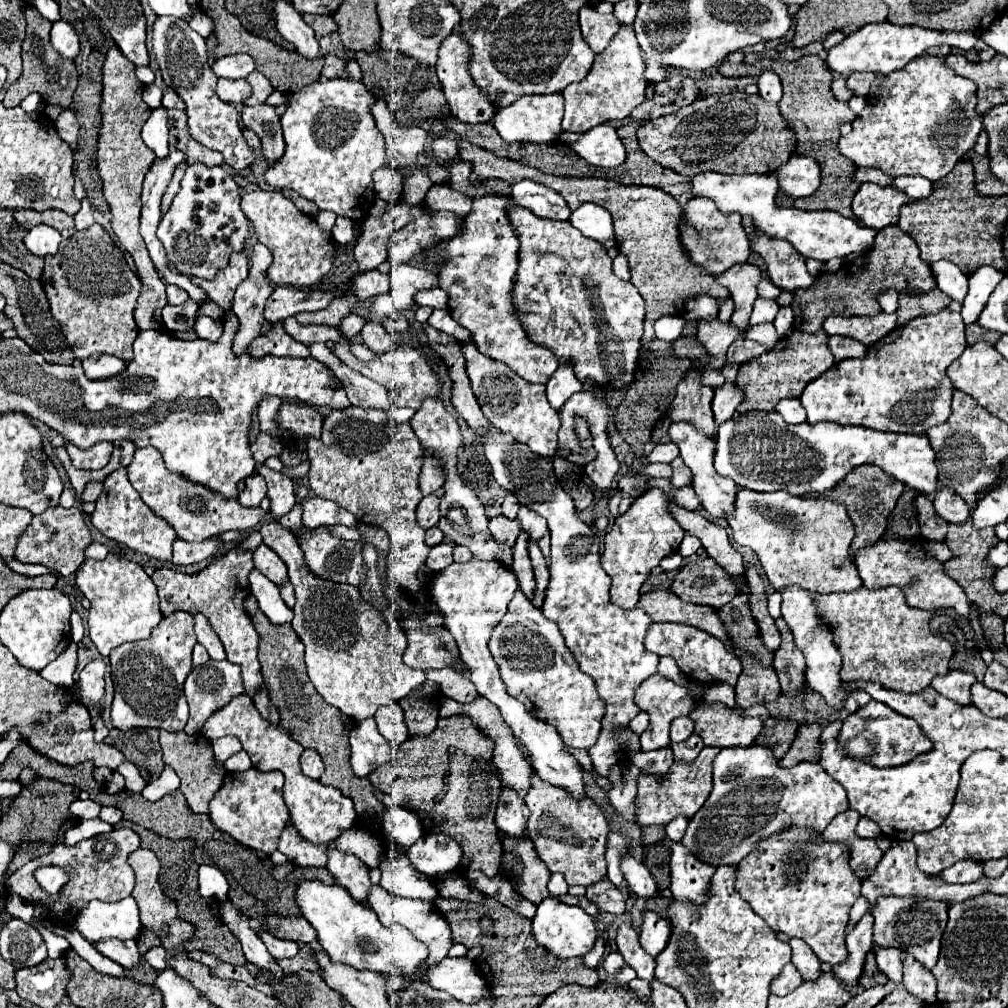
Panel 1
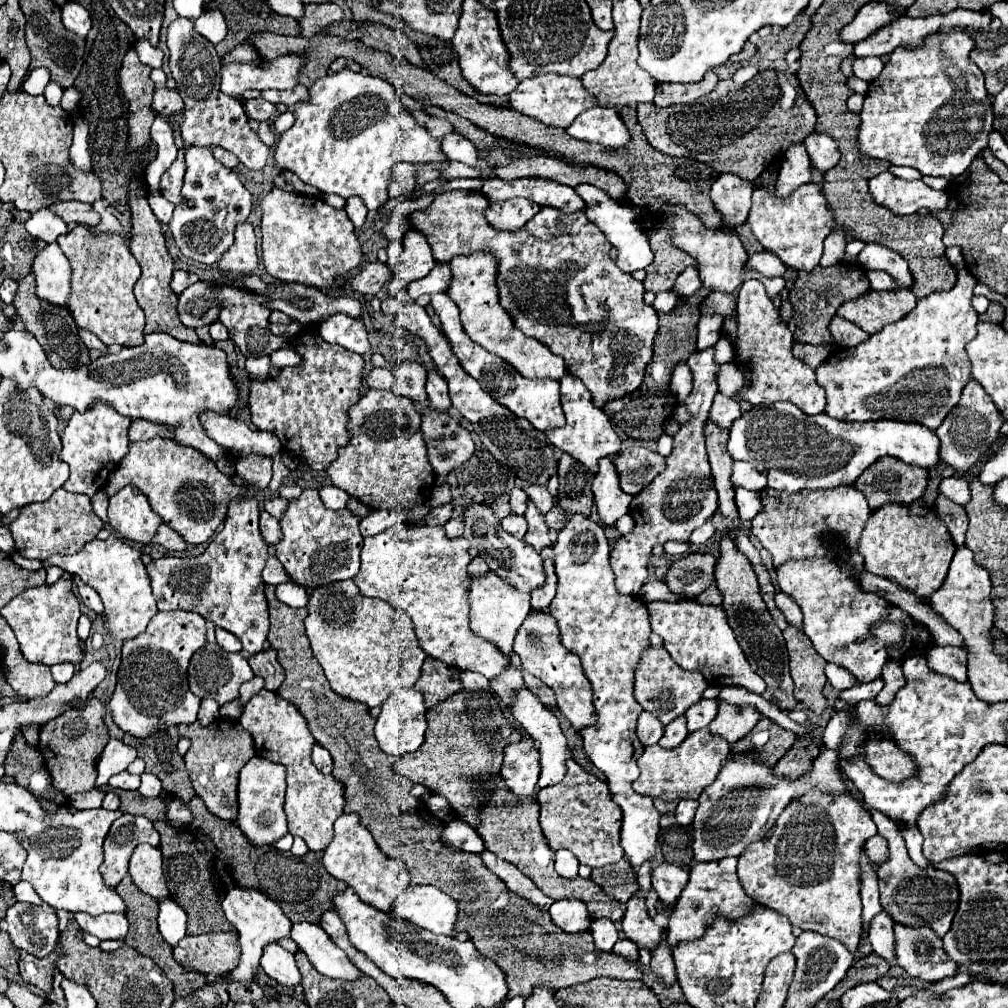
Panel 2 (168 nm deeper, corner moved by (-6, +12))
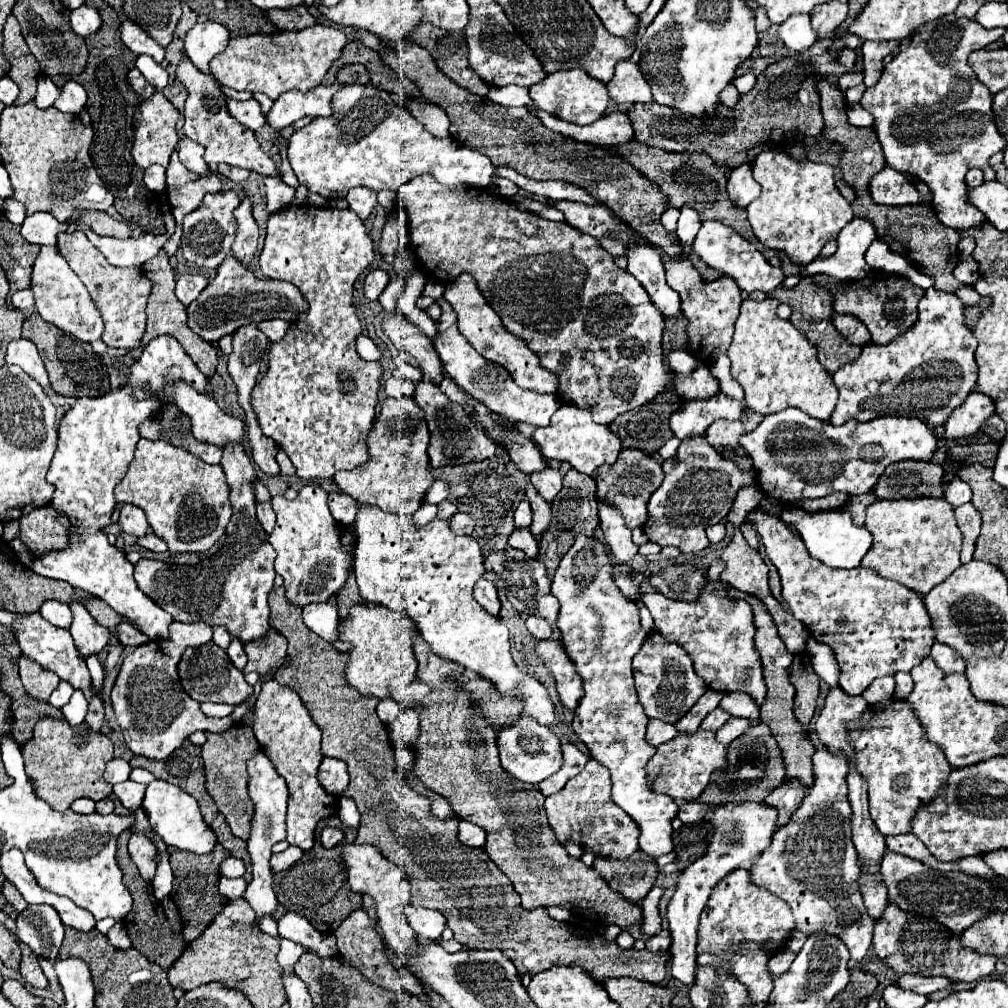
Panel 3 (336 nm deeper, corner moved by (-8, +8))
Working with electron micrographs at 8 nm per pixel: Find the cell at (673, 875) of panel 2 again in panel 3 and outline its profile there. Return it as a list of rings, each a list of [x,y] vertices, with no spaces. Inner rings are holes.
[[[745,802],[745,804],[725,804],[717,806],[715,814],[711,818],[711,824],[715,828],[713,840],[707,848],[707,854],[693,862],[683,874],[677,878],[677,892],[673,894],[669,908],[667,908],[667,920],[671,930],[671,974],[681,984],[691,986],[695,982],[695,968],[697,968],[697,926],[699,916],[709,900],[709,894],[713,890],[715,882],[721,882],[725,874],[737,868],[749,868],[751,862],[755,862],[763,850],[771,844],[773,828],[777,824],[777,810],[765,804],[757,802]]]

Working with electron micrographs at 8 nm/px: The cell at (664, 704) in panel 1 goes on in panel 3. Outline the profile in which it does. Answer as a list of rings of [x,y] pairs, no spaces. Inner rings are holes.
[[[657,630],[649,632],[645,644],[633,658],[633,676],[645,714],[669,724],[681,720],[707,690],[705,682],[695,674],[693,662],[685,650],[675,642],[667,642]]]

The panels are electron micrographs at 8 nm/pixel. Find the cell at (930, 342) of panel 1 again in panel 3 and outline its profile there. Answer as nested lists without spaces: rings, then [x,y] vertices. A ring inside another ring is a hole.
[[[937,288],[925,290],[923,300],[919,302],[919,320],[909,332],[905,332],[901,338],[895,338],[885,346],[867,344],[855,362],[843,366],[833,374],[833,380],[839,388],[839,402],[829,422],[841,426],[851,418],[867,422],[873,420],[875,416],[913,416],[933,428],[943,426],[947,416],[955,408],[959,408],[969,396],[969,392],[973,392],[975,388],[977,382],[975,348],[977,340],[973,332],[965,326],[963,302],[955,294]]]

